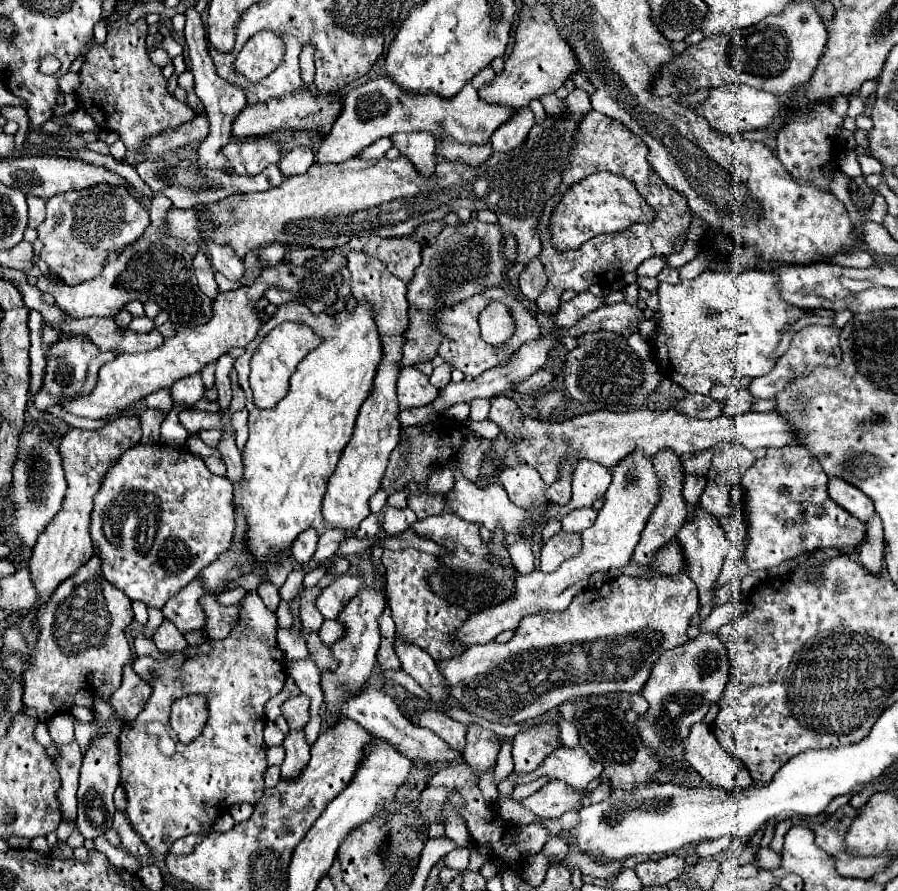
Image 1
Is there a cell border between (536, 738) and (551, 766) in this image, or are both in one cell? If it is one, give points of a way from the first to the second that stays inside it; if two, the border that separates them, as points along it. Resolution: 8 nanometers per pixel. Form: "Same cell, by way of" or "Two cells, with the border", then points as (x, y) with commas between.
Two cells, with the border (515, 770), (517, 772), (533, 771), (542, 764), (542, 761), (548, 755), (551, 755), (559, 748), (563, 748)

